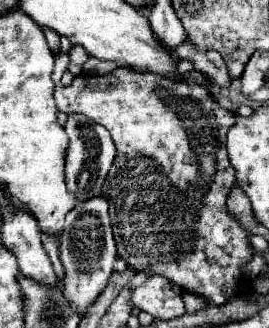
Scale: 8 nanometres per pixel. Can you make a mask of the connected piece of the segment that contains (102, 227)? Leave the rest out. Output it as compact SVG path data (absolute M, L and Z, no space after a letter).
M94 197L78 203L66 215L66 229L60 235L60 259L66 269L64 277L64 297L76 307L76 311L86 311L96 295L104 289L104 283L112 275L112 263L116 261L116 243L112 239L112 227L108 217L108 203L104 197Z

